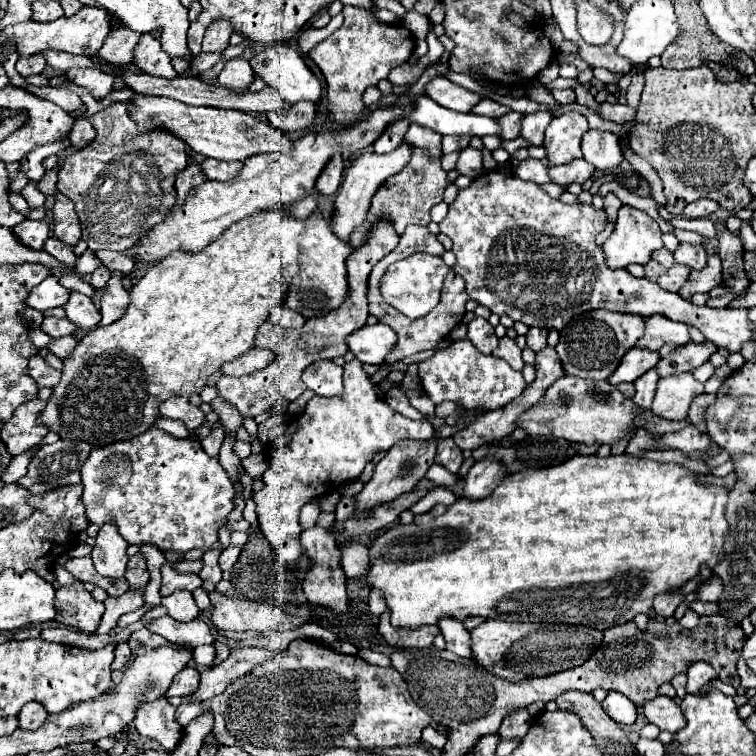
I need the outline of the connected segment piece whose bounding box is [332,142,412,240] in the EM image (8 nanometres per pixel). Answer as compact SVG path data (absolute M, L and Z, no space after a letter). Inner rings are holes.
M402 142L394 152L388 154L376 154L376 152L366 152L362 156L358 156L350 168L346 170L346 176L342 178L342 186L336 192L336 216L332 222L332 230L340 240L348 240L348 236L352 234L352 230L366 218L368 210L370 210L370 202L374 198L374 194L378 192L378 188L394 174L398 174L404 164L410 162L412 150L408 142Z

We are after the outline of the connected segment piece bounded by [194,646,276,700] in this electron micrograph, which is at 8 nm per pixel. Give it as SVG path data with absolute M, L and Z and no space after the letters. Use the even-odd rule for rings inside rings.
M254 646L236 648L234 652L230 652L230 656L222 664L218 664L214 668L208 668L200 674L200 686L194 692L194 698L208 700L208 698L220 694L222 690L228 688L230 682L248 674L254 666L266 662L268 652L270 652L270 656L272 654L276 656L276 652L266 650L266 648L254 648Z

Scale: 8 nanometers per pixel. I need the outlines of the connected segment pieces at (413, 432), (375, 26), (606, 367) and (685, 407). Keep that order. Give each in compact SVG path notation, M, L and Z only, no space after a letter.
M360 360L346 362L344 364L344 392L340 396L334 396L334 398L314 396L306 404L304 414L298 416L286 428L286 432L274 442L270 468L262 476L266 486L264 486L264 490L254 492L254 500L258 504L256 514L258 514L262 534L270 540L274 552L286 564L296 564L306 554L302 544L300 544L302 526L300 526L300 520L298 520L301 508L306 502L310 502L316 496L324 496L326 492L330 492L332 484L340 486L348 480L356 480L360 476L360 472L364 470L364 466L368 462L372 462L376 452L390 450L400 440L430 440L432 436L434 436L434 432L430 432L430 426L428 426L426 420L410 420L410 418L398 414L388 406L382 396L378 396L376 386L370 382L370 374L364 372Z
M356 6L342 8L344 24L326 40L316 44L308 56L322 70L328 84L328 110L342 128L354 126L366 112L362 94L368 86L376 86L392 68L404 64L414 50L414 36L404 26L380 24L368 10Z
M592 310L584 316L574 318L562 332L556 352L560 356L564 374L574 374L580 378L606 380L620 364L622 356L636 346L644 332L644 318L636 314L622 314L610 310Z
M688 372L682 376L660 378L650 410L666 420L686 420L694 398L702 392L704 386Z

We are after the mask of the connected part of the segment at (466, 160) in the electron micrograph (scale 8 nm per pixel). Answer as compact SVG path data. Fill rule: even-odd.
M464 148L460 152L460 158L456 162L456 170L458 174L462 176L468 176L468 178L476 178L484 172L482 168L482 152L480 150L474 150L474 148Z

